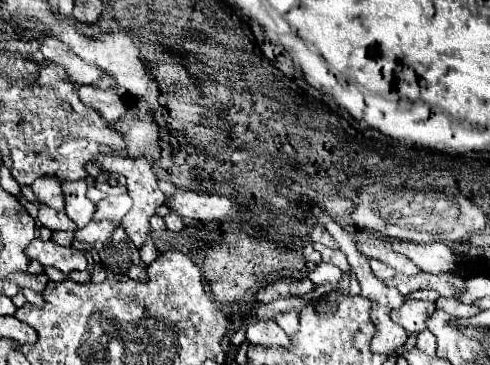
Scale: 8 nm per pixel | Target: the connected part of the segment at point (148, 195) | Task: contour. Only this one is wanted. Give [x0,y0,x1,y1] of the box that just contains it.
[103,155,165,249]

